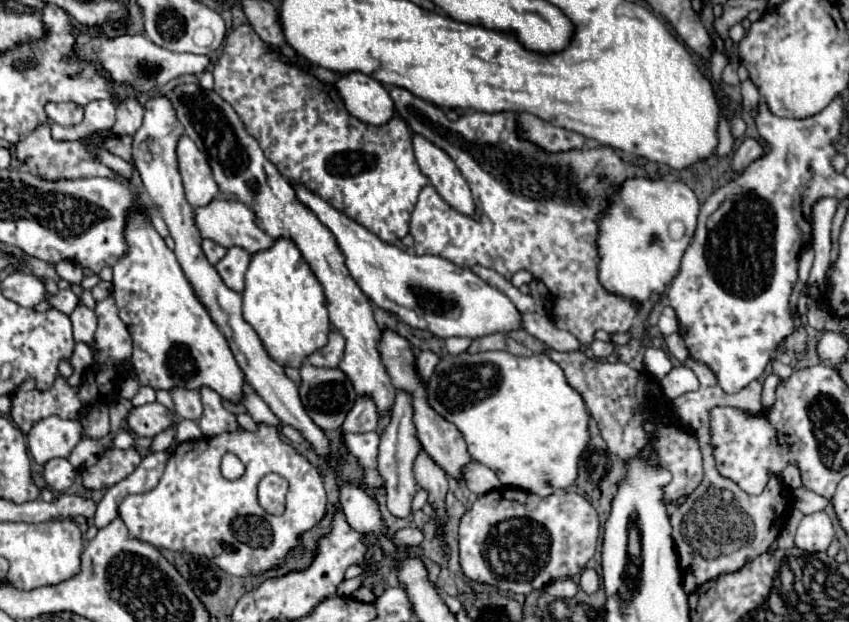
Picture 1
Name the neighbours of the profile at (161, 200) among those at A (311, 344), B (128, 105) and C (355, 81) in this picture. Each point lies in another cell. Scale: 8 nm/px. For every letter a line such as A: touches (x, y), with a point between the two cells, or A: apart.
A: touches (257, 334)
B: touches (142, 122)
C: apart

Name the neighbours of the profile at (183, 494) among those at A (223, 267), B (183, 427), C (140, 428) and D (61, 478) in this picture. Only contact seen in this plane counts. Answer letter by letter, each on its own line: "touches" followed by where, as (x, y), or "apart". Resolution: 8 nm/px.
A: apart
B: touches (191, 439)
C: apart
D: apart

